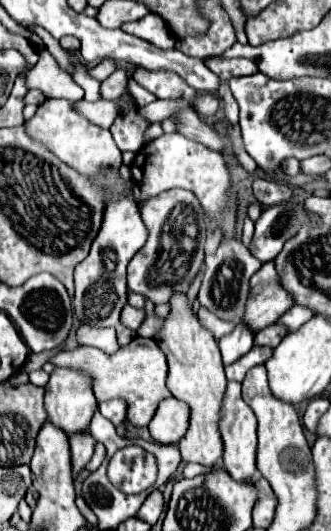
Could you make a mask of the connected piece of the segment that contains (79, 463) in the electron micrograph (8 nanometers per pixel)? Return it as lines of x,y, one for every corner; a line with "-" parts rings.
77,433
77,437
69,437
69,443
71,443
71,457
73,457
73,473
77,475
89,463
97,441
93,439
91,433

